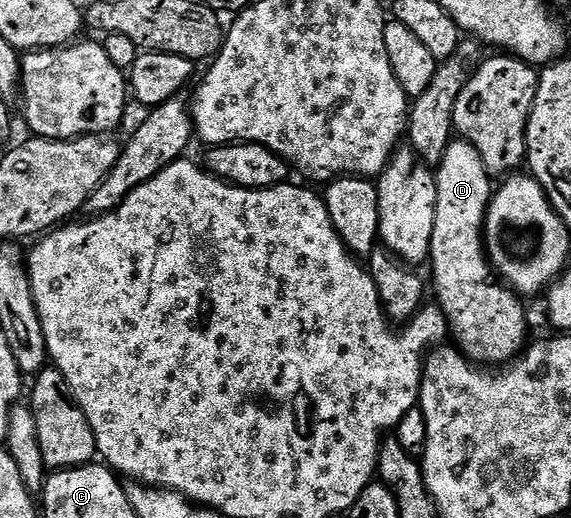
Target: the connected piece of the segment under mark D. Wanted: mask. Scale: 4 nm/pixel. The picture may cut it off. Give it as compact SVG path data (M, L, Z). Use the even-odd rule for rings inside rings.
M461 137L455 138L454 142L448 145L446 155L442 162L436 168L436 178L438 181L438 192L436 193L436 225L432 225L432 245L430 246L429 262L434 263L434 283L432 279L432 291L438 294L436 299L437 306L441 307L442 315L446 318L446 325L449 334L454 335L453 342L456 344L459 351L475 365L506 365L511 362L527 346L528 338L526 339L526 311L522 308L523 300L505 282L500 281L493 267L490 266L490 260L486 254L486 240L484 232L486 229L486 214L490 208L492 198L492 176L490 171L484 165L484 161L480 161L480 153L476 153L476 149L468 140Z

